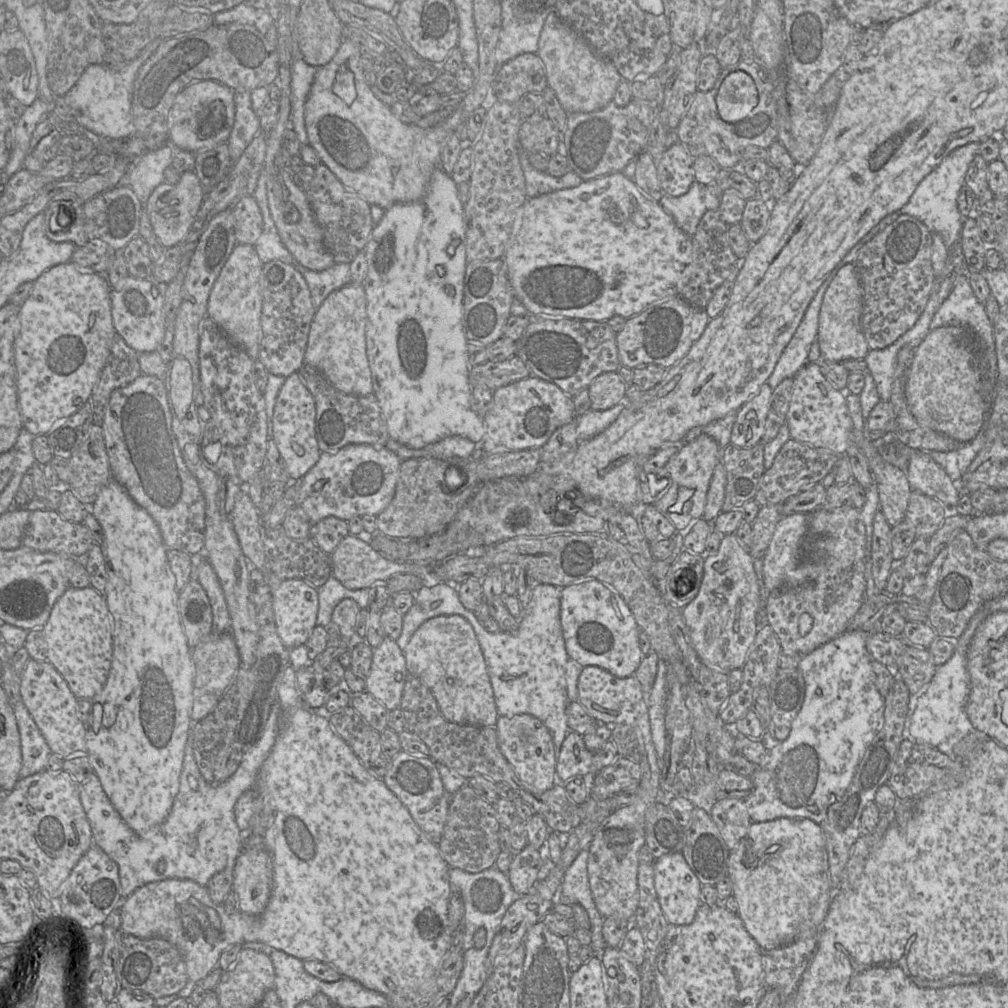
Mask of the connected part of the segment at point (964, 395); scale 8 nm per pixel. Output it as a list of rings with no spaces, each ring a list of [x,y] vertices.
[[[962,325],[931,330],[914,350],[905,383],[905,397],[918,424],[967,443],[979,432],[984,401],[979,393],[979,340]]]

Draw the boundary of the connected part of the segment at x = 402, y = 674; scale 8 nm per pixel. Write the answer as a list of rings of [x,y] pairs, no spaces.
[[[385,636],[373,651],[372,665],[365,679],[366,692],[389,711],[399,708],[407,674],[403,651],[396,640]]]

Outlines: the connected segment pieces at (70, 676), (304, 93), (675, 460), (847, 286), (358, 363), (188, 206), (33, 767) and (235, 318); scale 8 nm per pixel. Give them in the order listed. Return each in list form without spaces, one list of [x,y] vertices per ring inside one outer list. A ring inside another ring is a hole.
[[[69,587],[54,604],[42,627],[47,660],[67,682],[77,699],[93,699],[104,687],[112,660],[112,619],[106,599],[93,587]]]
[[[300,52],[292,67],[291,80],[291,125],[300,143],[309,144],[305,126],[305,104],[318,67],[308,64]]]
[[[701,434],[680,448],[666,465],[666,476],[661,479],[661,486],[658,489],[659,491],[663,489],[663,495],[654,505],[672,522],[678,532],[687,531],[695,520],[703,517],[713,471],[722,461],[721,451],[722,448],[715,439],[707,434]]]
[[[854,264],[842,266],[827,288],[819,314],[817,340],[821,359],[830,362],[864,359],[870,348],[861,328],[863,288]]]
[[[350,282],[331,292],[317,309],[308,336],[304,363],[318,369],[338,391],[347,395],[373,393],[366,349],[366,294],[363,285]]]
[[[194,171],[182,173],[177,184],[163,182],[153,190],[144,207],[154,234],[164,247],[169,248],[183,242],[201,208],[205,191]]]
[[[22,700],[13,710],[21,741],[22,766],[19,778],[25,778],[46,770],[52,751]]]
[[[237,243],[212,287],[207,307],[207,317],[212,319],[234,344],[244,349],[252,360],[258,359],[262,340],[263,265],[253,245]]]

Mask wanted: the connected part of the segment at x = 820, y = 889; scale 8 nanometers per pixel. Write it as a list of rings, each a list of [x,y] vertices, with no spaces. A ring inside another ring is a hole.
[[[777,818],[765,822],[752,822],[747,834],[738,845],[729,851],[728,873],[733,883],[733,896],[738,903],[738,916],[742,920],[745,929],[759,945],[761,950],[769,950],[791,943],[802,937],[815,935],[822,928],[828,914],[831,903],[831,891],[829,889],[829,863],[825,838],[821,825],[808,818]]]

